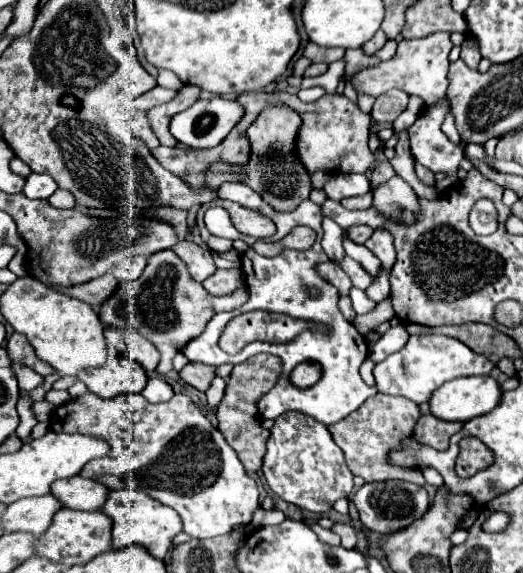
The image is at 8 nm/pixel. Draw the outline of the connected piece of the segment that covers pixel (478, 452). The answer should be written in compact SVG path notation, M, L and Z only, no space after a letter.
M465 438L459 444L457 456L457 474L459 476L473 476L493 463L494 455L491 450L477 438Z

